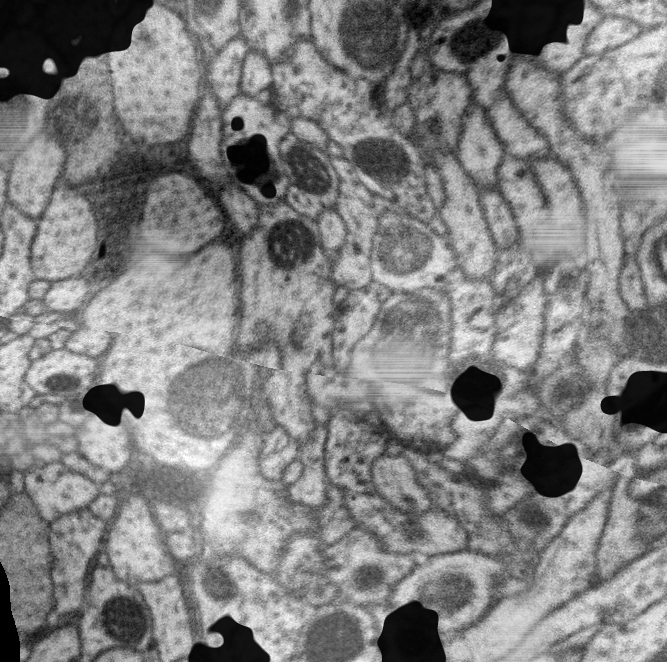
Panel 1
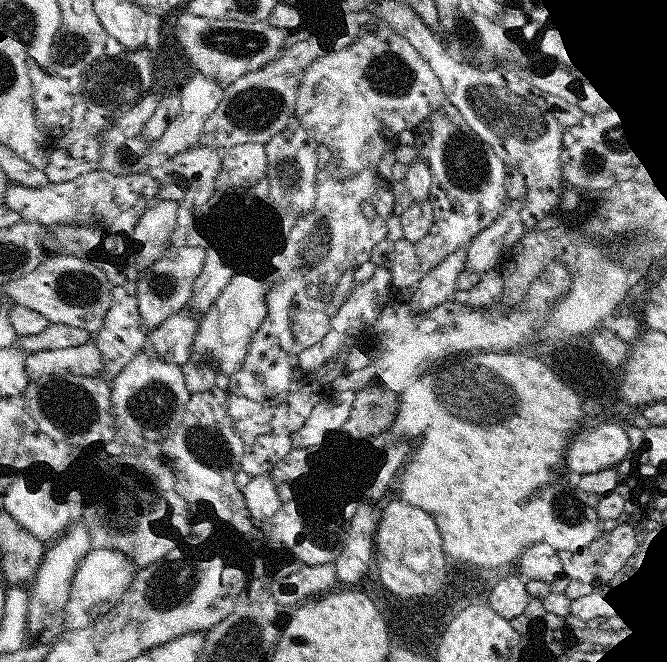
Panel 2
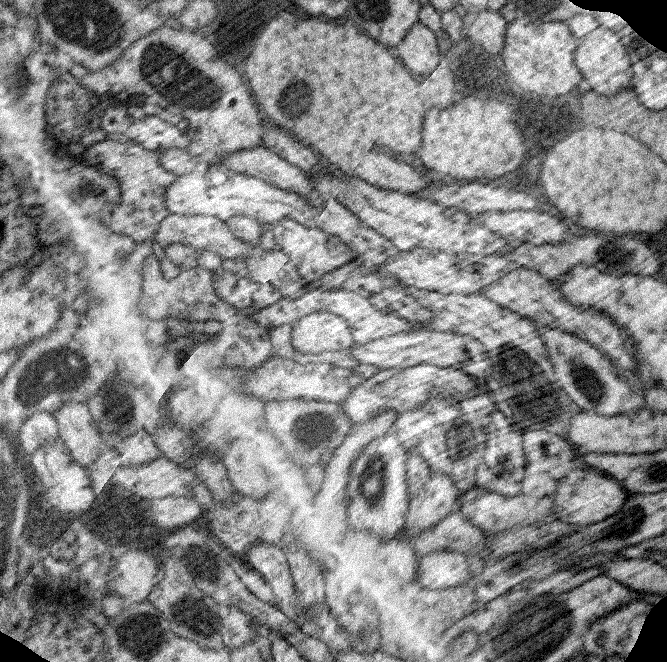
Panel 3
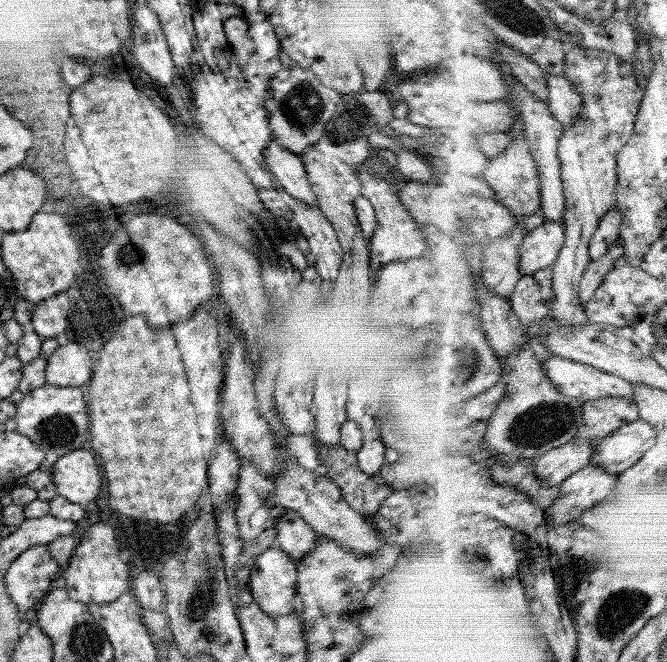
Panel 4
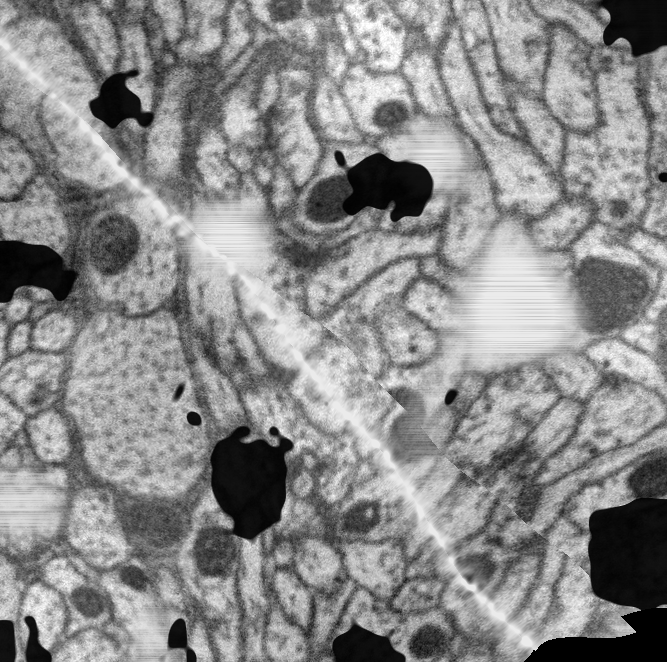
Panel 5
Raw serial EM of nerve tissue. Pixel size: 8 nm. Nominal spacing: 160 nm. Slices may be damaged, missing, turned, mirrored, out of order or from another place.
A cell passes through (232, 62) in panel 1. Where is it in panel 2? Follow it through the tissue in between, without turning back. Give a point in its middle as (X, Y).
(309, 578)

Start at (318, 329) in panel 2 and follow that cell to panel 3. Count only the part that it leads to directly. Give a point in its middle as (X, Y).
(191, 296)

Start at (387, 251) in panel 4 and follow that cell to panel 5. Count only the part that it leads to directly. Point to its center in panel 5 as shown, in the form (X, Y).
(290, 136)

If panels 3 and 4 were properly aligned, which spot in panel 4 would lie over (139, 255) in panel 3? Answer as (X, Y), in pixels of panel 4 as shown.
(402, 489)

